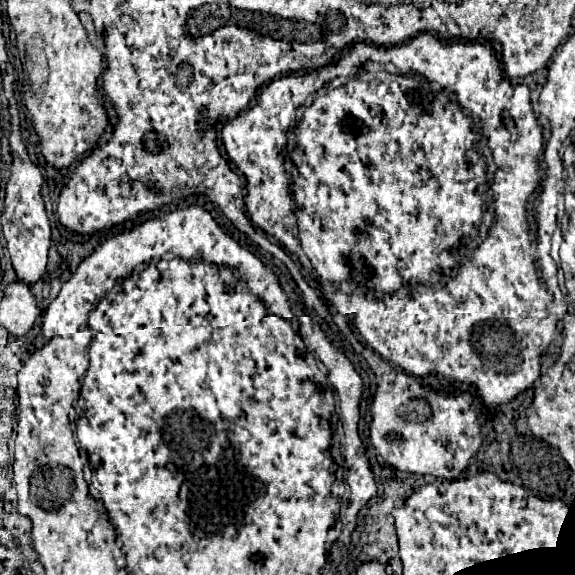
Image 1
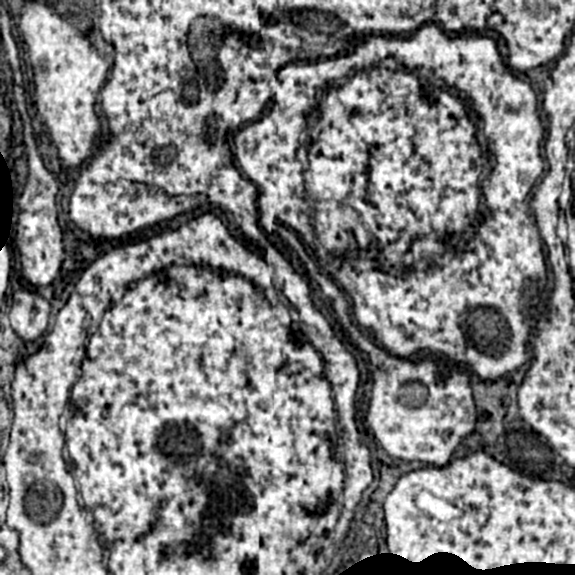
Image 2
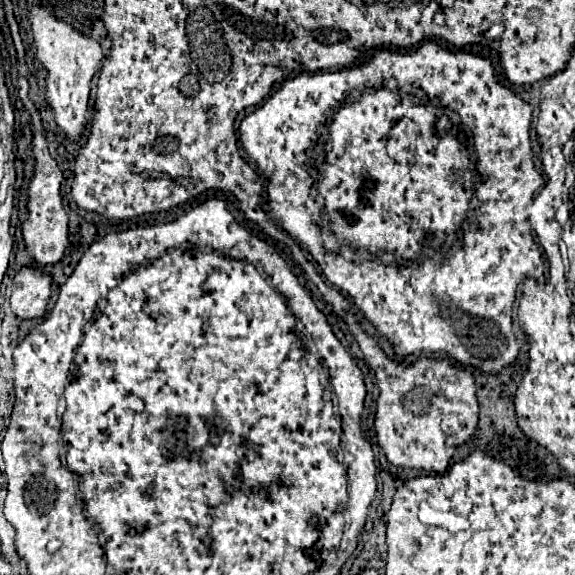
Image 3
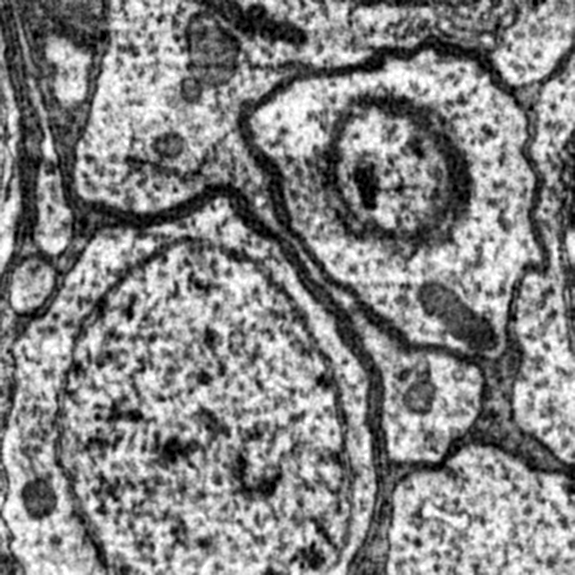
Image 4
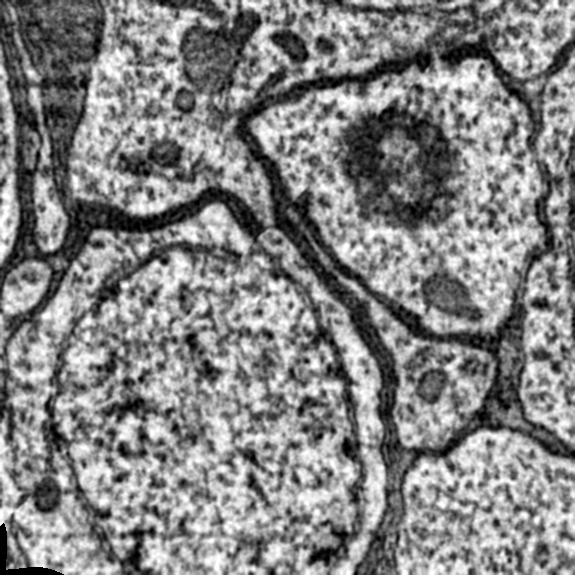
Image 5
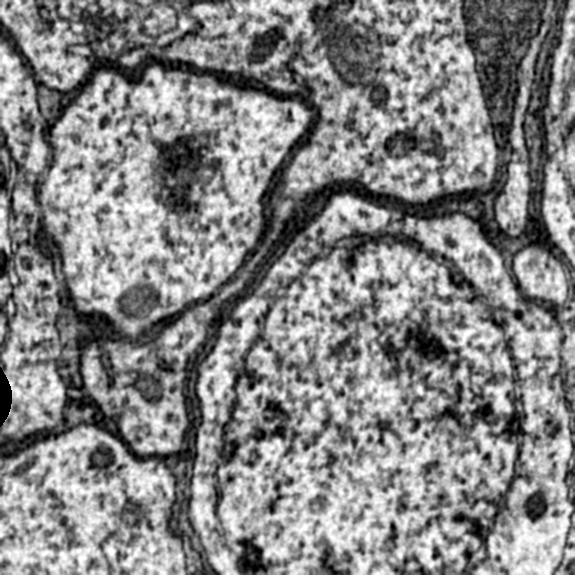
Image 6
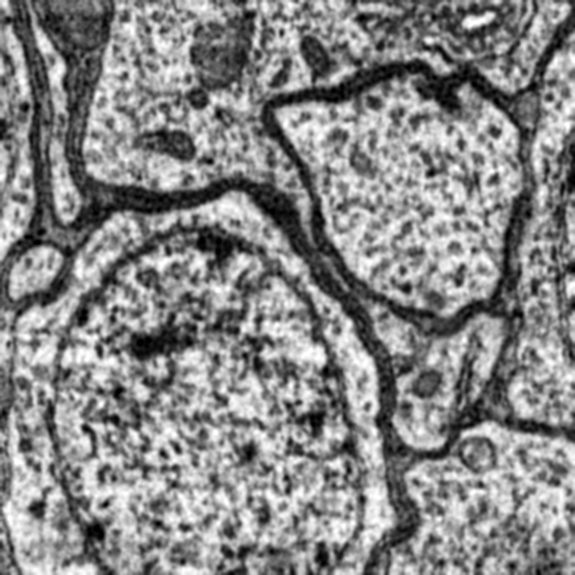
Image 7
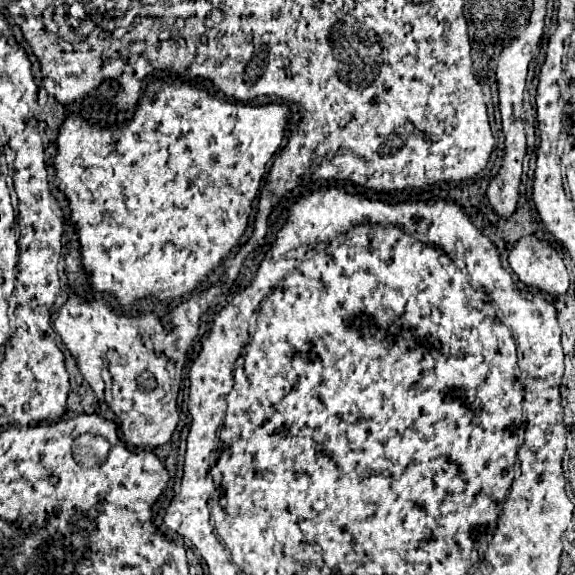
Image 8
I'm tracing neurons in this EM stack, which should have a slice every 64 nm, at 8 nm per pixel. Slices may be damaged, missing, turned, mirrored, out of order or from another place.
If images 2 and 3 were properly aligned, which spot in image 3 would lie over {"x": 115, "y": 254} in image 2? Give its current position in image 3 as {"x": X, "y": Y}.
{"x": 115, "y": 242}

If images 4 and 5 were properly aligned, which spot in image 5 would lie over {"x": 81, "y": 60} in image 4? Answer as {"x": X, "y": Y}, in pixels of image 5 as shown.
{"x": 73, "y": 68}

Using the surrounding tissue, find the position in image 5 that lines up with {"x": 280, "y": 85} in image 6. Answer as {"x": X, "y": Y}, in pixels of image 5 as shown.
{"x": 286, "y": 93}

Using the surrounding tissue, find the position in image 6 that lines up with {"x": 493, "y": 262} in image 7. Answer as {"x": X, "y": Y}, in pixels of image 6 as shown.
{"x": 81, "y": 262}

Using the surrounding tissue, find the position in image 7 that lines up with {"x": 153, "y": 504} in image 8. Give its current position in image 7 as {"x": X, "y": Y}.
{"x": 421, "y": 504}

